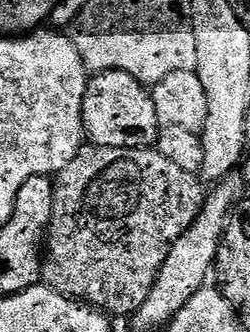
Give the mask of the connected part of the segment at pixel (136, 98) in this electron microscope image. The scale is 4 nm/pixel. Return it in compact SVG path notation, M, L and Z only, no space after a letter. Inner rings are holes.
M107 69L103 75L98 75L86 84L86 94L80 100L80 127L87 136L96 133L98 139L95 147L120 147L120 133L128 127L134 131L148 129L153 132L156 127L154 122L154 103L146 96L147 88L134 79L133 76L123 74L118 69ZM124 119L136 119L126 123ZM112 123L120 129L112 133Z

